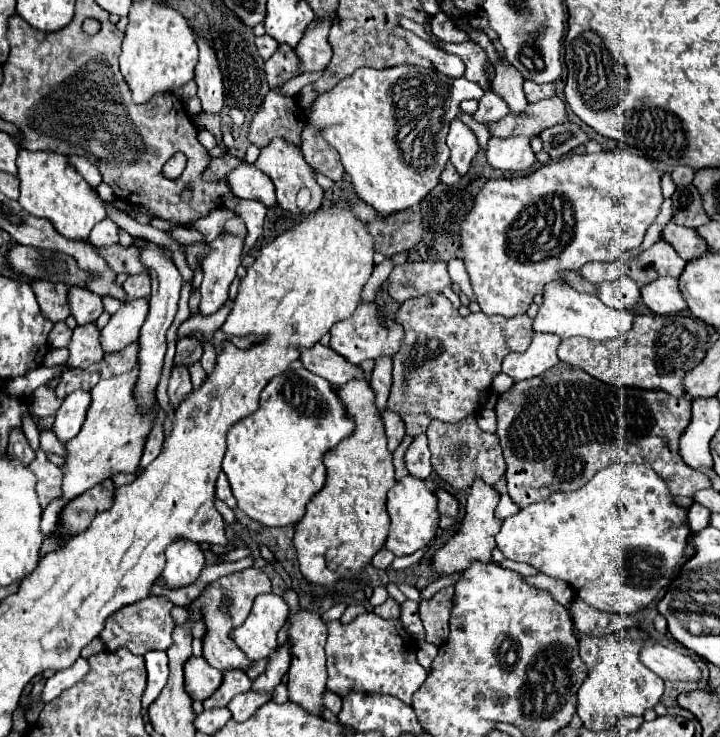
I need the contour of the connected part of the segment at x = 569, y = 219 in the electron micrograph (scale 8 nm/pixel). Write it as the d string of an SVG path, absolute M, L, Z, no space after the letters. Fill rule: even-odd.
M601 151L601 153L583 153L583 155L571 155L561 161L543 165L535 169L533 173L525 177L511 177L511 179L493 179L489 181L477 195L473 211L467 215L467 219L461 225L461 247L463 247L463 261L467 265L467 273L471 277L473 291L477 295L477 301L481 305L481 311L487 315L503 315L503 317L515 317L529 309L529 303L537 293L543 293L545 283L561 279L563 269L579 271L589 261L617 261L627 251L637 249L643 243L647 227L655 221L655 217L661 211L663 193L659 185L659 171L651 165L651 159L635 155L631 151Z

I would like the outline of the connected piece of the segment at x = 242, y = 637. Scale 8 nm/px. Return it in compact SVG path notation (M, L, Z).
M263 593L255 599L247 621L231 631L231 639L249 659L259 661L277 649L277 633L289 617L289 607L283 597Z

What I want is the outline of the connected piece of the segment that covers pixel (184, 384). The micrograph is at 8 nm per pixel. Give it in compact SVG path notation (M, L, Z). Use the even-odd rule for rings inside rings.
M173 365L171 369L171 381L169 381L169 401L173 407L177 407L177 403L189 393L191 389L191 377L185 365Z

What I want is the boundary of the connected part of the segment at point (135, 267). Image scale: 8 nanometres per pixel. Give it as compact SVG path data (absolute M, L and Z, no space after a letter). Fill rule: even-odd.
M115 243L107 247L97 247L97 253L107 261L109 269L113 269L117 275L119 273L127 273L127 275L147 273L147 267L141 263L141 249L137 245L123 247L121 243Z

